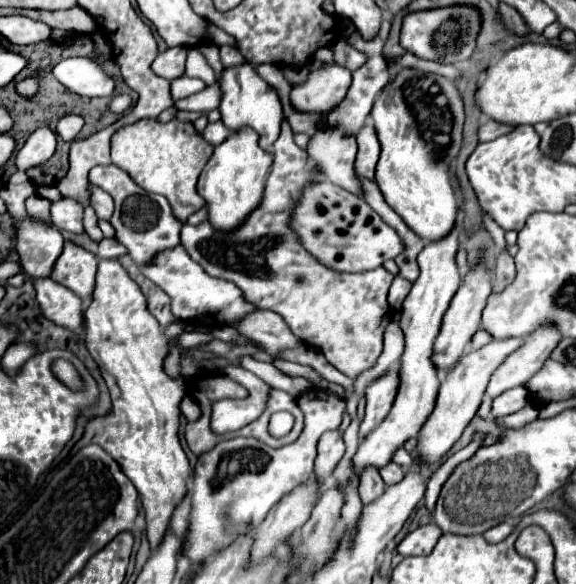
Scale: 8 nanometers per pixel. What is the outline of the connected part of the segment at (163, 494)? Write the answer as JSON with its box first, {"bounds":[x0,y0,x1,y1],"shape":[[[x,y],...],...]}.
{"bounds":[72,259,192,551],"shape":[[[100,259],[98,263],[92,301],[84,311],[84,339],[88,343],[90,353],[94,353],[96,363],[100,365],[106,385],[110,387],[112,411],[106,417],[92,419],[86,425],[84,437],[73,446],[72,451],[78,451],[84,445],[96,443],[106,453],[110,453],[112,459],[122,467],[122,471],[134,481],[142,499],[144,513],[146,513],[146,525],[148,525],[146,535],[150,541],[150,549],[154,551],[154,545],[162,541],[162,533],[166,533],[166,529],[170,527],[170,517],[186,495],[186,479],[192,475],[188,457],[182,451],[180,441],[178,441],[180,401],[186,395],[186,383],[184,379],[170,379],[162,371],[162,361],[172,341],[166,339],[166,335],[162,333],[162,327],[150,315],[146,297],[142,295],[140,287],[128,277],[128,273],[118,263],[118,259]]]}

